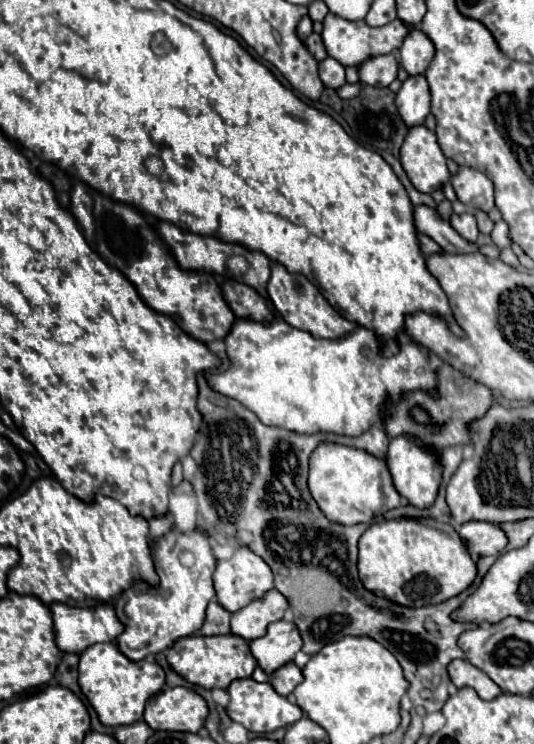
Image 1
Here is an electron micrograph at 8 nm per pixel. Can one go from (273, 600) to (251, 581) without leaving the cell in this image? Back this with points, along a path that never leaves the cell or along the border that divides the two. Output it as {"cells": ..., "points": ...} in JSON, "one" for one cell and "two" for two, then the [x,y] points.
{"cells":"two","points":[[232,613],[239,611],[242,607],[246,607],[254,599],[260,599],[270,589],[274,588]]}

